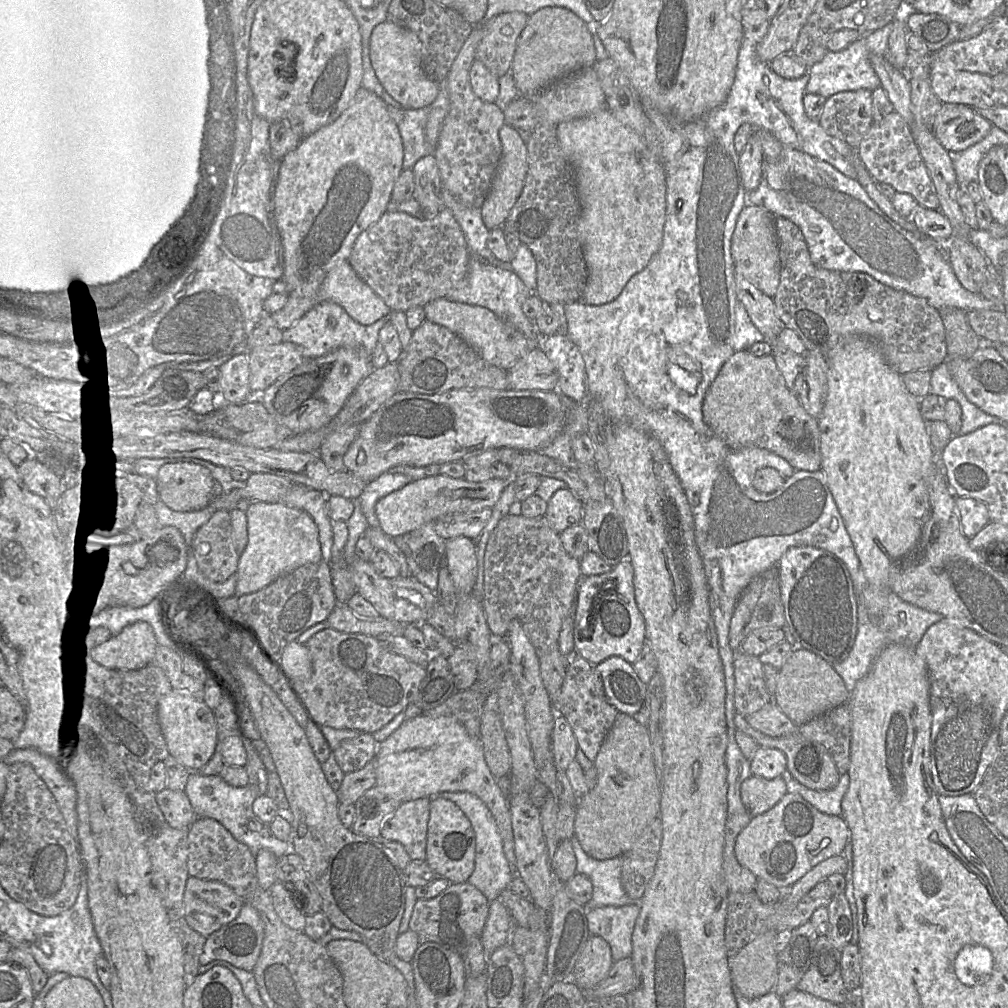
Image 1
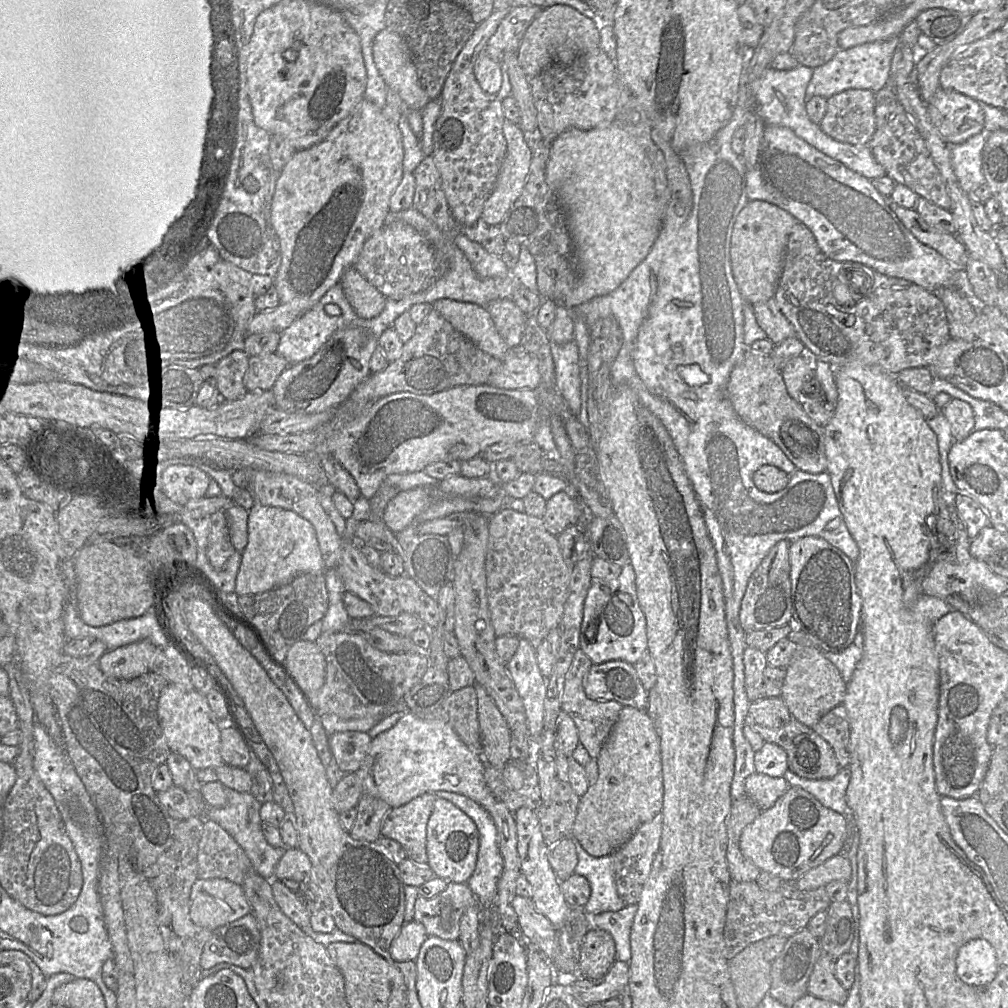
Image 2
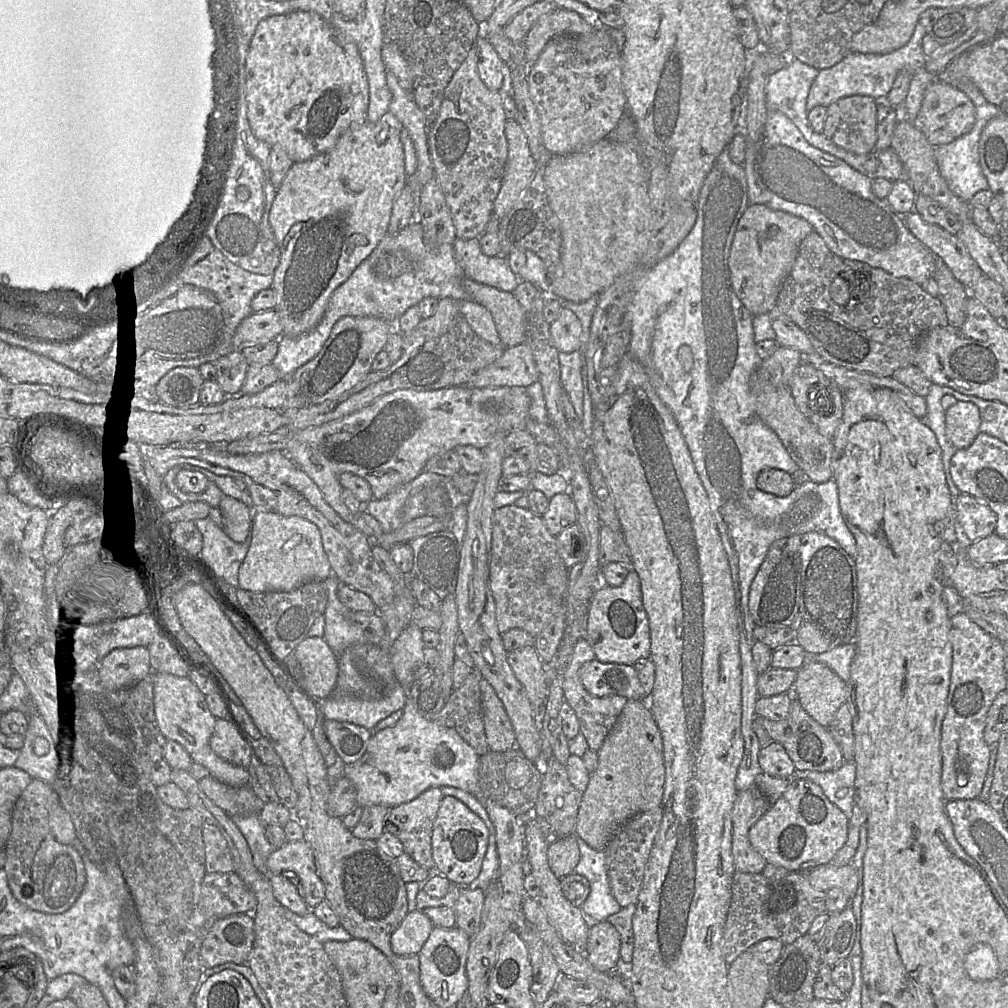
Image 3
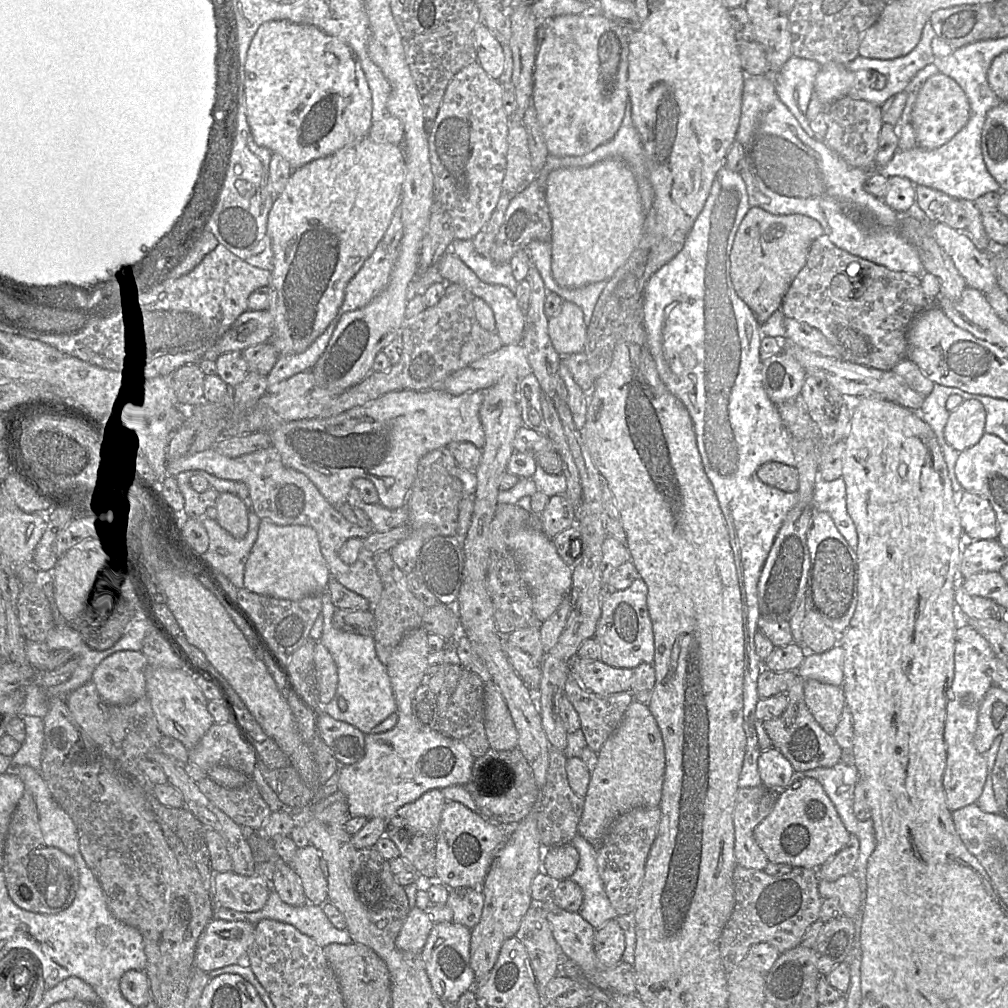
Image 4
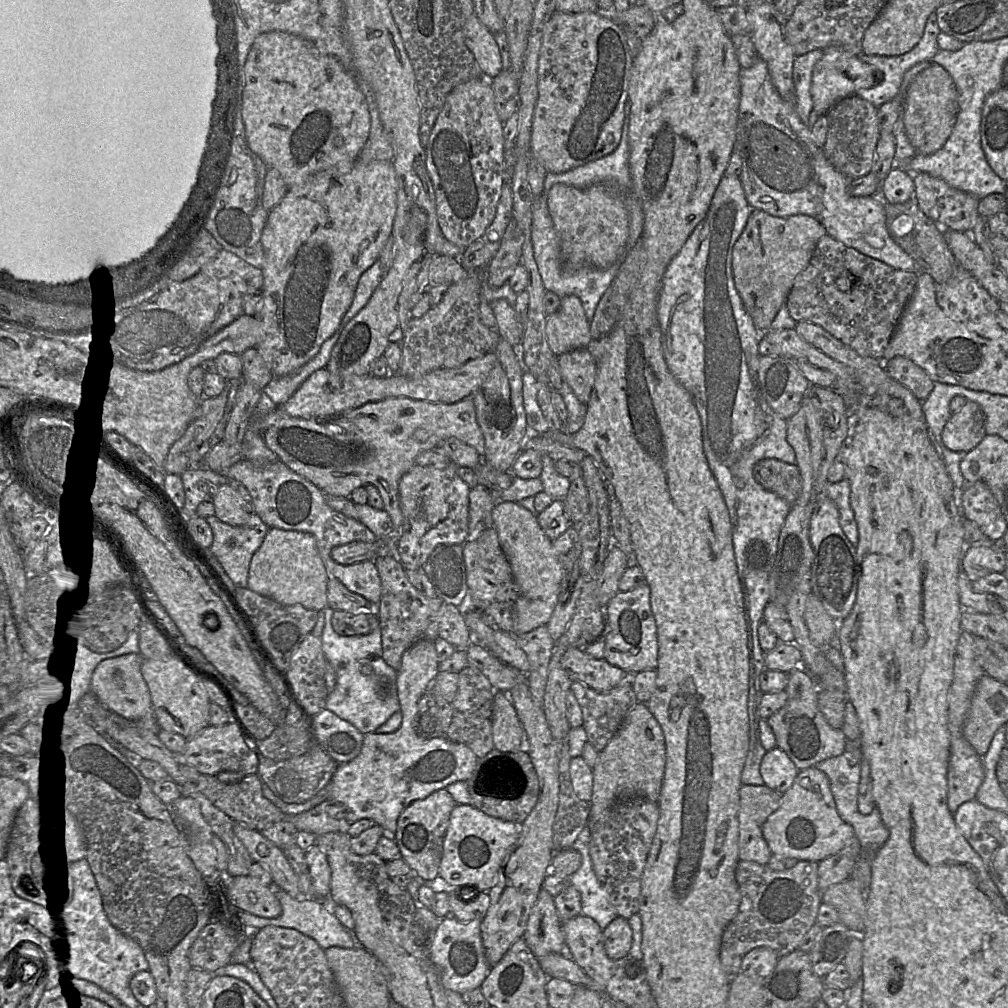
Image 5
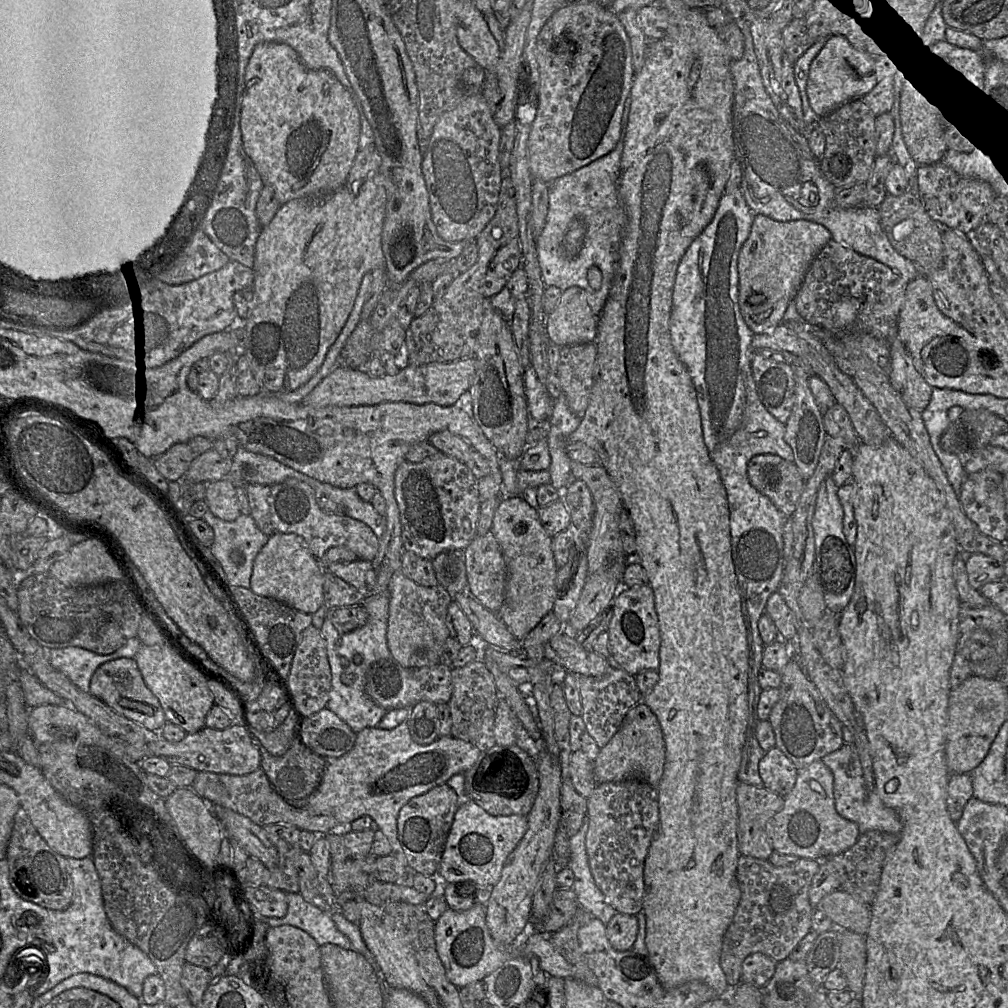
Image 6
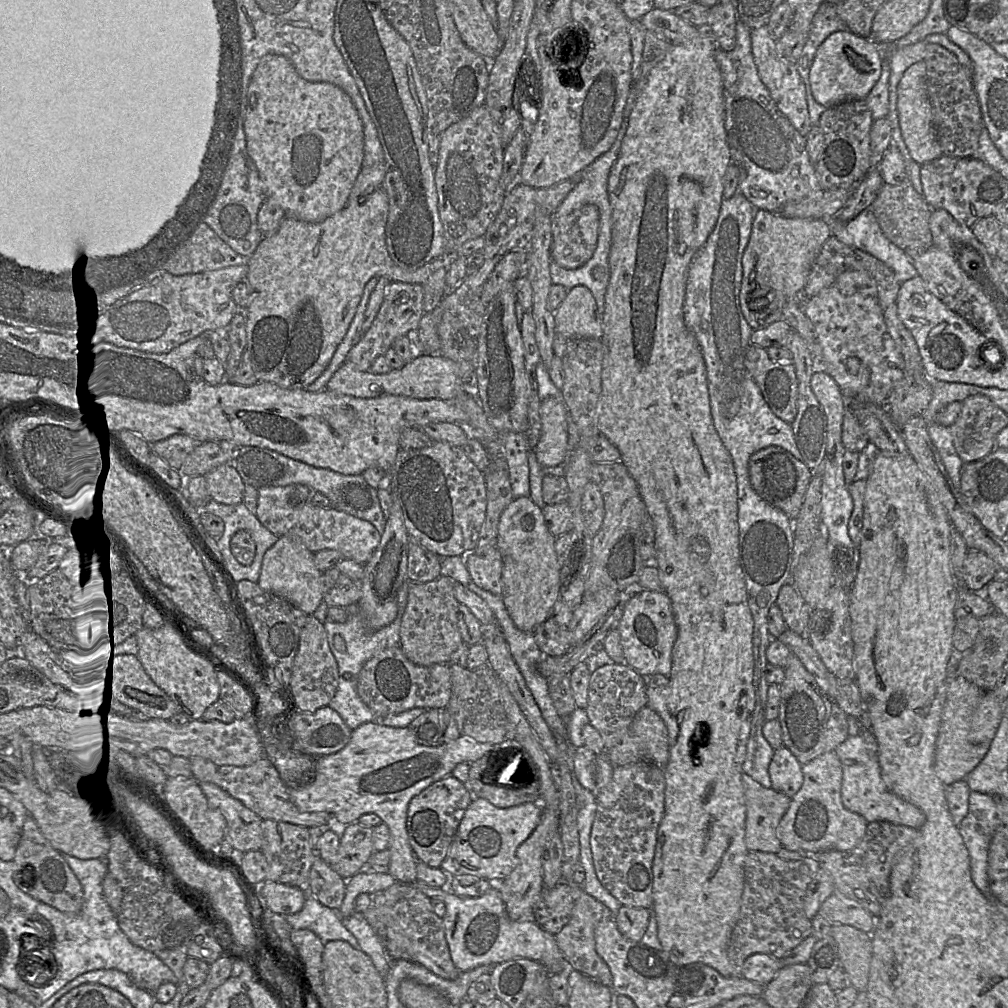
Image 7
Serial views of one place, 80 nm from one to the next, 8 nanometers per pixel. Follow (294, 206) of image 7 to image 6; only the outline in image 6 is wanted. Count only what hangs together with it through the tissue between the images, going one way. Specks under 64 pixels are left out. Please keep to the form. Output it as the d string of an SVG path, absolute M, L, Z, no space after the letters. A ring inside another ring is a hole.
M264 42L255 47L246 67L245 81L241 114L241 134L244 151L253 161L263 184L270 186L274 190L280 205L294 199L323 198L344 187L359 150L361 135L360 111L352 92L345 88L330 71L307 68L291 46L279 42Z

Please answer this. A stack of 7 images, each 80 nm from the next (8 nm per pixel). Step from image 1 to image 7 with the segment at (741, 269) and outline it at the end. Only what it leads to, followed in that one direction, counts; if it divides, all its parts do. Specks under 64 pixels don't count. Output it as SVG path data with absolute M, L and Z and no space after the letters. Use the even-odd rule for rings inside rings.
M765 210L755 212L749 241L742 256L739 293L739 309L752 332L762 330L782 319L784 306L802 294L812 266L831 235L829 222L826 220L786 218L779 213Z

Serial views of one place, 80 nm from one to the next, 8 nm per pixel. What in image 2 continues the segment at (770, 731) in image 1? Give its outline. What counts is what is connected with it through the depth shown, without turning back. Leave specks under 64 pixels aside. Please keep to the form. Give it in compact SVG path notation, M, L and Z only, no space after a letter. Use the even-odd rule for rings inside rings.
M764 697L751 702L748 715L765 727L777 729L791 720L788 707L781 697Z

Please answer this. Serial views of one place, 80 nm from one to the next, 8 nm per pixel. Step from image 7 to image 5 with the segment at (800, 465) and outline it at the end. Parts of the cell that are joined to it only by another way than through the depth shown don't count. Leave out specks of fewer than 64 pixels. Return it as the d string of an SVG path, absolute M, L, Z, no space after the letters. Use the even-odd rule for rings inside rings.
M766 458L758 461L753 468L754 479L790 506L797 500L802 489L802 479L796 464Z

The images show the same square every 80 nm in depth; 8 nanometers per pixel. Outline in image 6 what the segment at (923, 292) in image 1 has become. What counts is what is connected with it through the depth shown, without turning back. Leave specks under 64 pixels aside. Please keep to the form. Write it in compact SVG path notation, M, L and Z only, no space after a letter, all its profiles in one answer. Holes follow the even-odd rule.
M735 20L744 36L744 53L741 59L732 60L730 72L734 82L733 102L733 140L734 156L741 164L742 179L740 189L744 199L754 214L762 214L777 221L792 221L806 219L826 227L832 238L853 249L859 254L873 258L899 273L909 282L918 275L911 261L900 255L891 245L886 233L881 227L877 207L857 206L840 207L835 200L835 186L823 175L819 159L815 158L809 148L807 134L794 129L777 111L769 94L764 88L750 23L745 20Z

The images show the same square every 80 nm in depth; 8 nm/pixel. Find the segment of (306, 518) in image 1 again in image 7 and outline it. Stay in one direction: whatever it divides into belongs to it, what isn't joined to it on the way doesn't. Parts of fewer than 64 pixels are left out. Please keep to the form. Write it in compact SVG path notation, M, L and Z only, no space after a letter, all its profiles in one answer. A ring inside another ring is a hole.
M278 537L263 555L258 586L290 603L310 616L323 601L320 587L321 572L314 563L314 554L296 537Z

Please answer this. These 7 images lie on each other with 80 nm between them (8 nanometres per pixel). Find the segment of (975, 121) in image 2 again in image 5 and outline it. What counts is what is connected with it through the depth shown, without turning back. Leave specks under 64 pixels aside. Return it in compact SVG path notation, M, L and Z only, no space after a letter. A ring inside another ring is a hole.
M935 62L920 71L908 86L904 109L905 133L916 154L931 155L940 150L950 137L959 112L957 88L949 72Z

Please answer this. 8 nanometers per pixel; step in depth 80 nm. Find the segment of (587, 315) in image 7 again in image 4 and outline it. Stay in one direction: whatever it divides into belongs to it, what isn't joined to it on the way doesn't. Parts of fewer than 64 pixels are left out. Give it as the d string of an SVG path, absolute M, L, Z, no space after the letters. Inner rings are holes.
M563 300L558 313L548 318L548 334L556 352L562 356L583 352L587 335L582 309Z

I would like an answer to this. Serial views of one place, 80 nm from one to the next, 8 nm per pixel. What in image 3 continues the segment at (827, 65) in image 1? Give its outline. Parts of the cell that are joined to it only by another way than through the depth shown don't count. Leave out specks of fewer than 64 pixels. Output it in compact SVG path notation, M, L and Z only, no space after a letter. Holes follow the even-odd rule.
M917 23L909 42L897 50L887 54L850 52L834 66L819 70L808 93L807 113L816 106L827 108L836 100L852 95L870 96L877 101L885 99L900 72L907 71L913 74L918 69L925 67L927 57L923 50L922 40L926 34L924 26Z

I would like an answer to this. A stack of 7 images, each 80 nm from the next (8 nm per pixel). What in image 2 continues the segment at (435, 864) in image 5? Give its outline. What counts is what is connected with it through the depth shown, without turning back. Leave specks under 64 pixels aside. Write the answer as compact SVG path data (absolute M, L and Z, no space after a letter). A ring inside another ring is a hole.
M423 793L404 805L391 808L381 823L381 837L397 841L407 858L427 863L426 827L437 797Z

